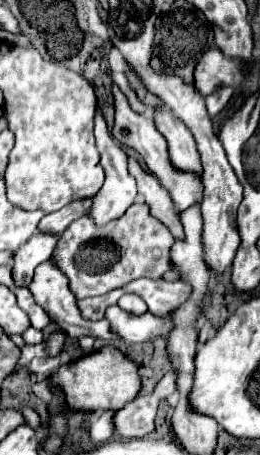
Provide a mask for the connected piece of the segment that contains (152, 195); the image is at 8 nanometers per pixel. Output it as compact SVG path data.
M129 158L129 172L135 176L137 180L137 188L139 188L139 196L143 196L143 200L149 204L151 214L161 220L175 238L183 236L183 228L177 216L177 210L173 206L173 200L169 198L169 192L157 182L155 176L147 174L141 170L141 166L135 162L135 158Z

